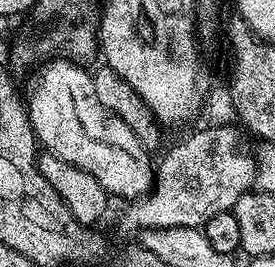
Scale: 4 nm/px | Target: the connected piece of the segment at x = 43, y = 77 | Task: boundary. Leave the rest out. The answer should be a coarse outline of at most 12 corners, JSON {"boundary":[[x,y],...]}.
{"boundary":[[51,60],[25,94],[46,153],[112,199],[155,180],[152,155],[97,100],[94,77]]}

